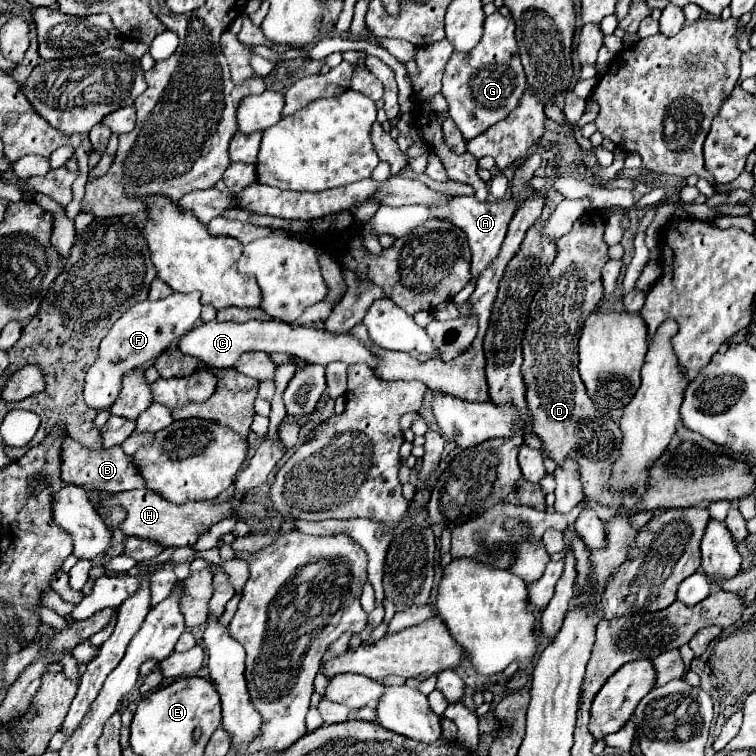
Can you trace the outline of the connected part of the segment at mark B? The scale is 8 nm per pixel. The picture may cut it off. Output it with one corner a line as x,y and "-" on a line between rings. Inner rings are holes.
67,437
61,445
61,479
85,489
93,487
95,491
105,491
105,493
119,493
127,489
145,487
137,467
133,465
133,459
127,457
121,447
89,451
81,443
73,441
71,437

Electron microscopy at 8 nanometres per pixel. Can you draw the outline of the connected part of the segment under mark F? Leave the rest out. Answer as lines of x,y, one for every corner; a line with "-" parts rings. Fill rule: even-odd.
173,293
171,297
159,301
145,299
141,303
135,303
131,309
127,309
123,317
117,319
115,325
109,329
107,337
101,341
99,357
87,371
85,393
83,393
85,403
97,411
109,409
121,391
121,381
125,373
161,355
171,343
181,339
185,331
191,331
195,327
199,315
201,315
199,293
187,293
187,295

